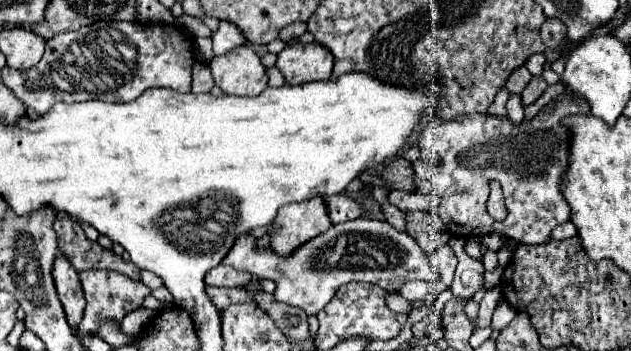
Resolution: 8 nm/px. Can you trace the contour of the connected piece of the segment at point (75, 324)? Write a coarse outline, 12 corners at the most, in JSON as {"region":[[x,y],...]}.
{"region":[[67,257],[55,259],[53,279],[75,335],[85,297]]}

